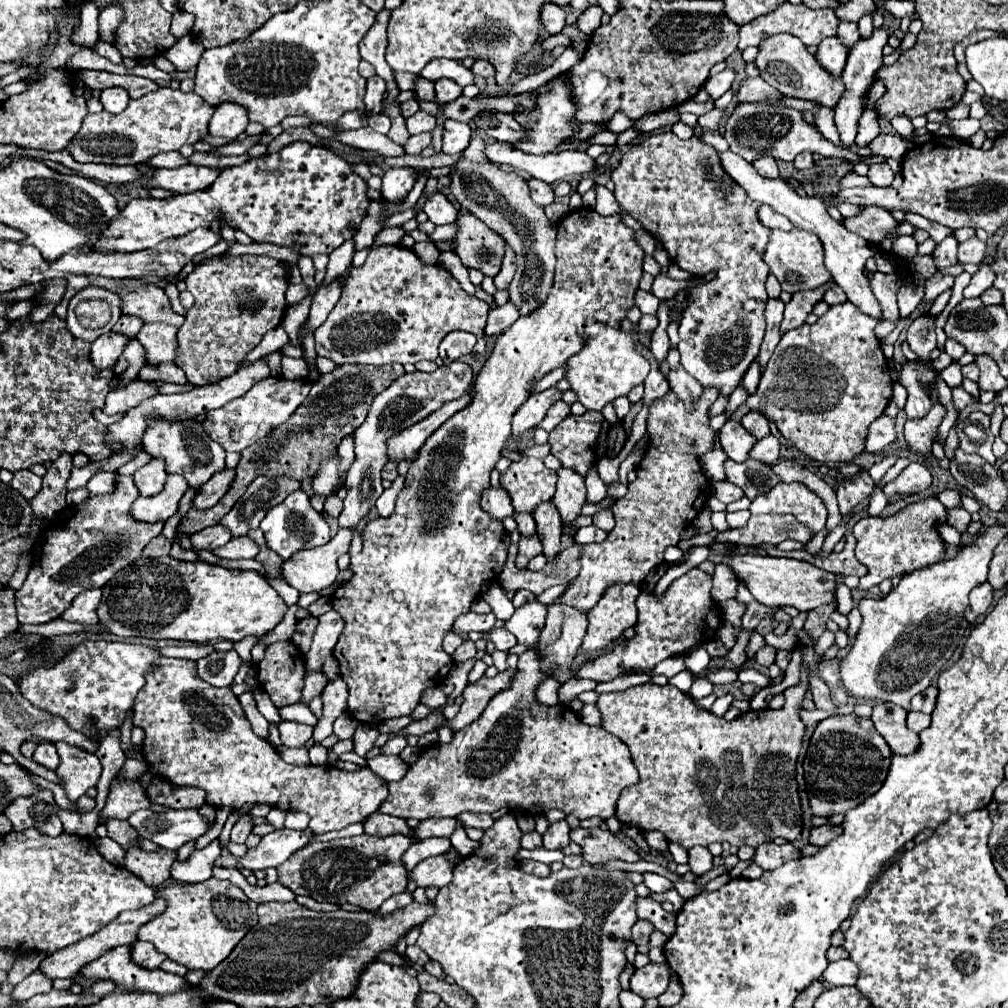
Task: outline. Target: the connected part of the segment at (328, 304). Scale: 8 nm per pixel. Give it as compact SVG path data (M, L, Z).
M334 280L332 284L328 286L320 286L314 300L312 300L312 308L310 308L310 316L308 316L308 322L306 326L302 326L300 334L304 336L306 330L316 330L330 314L330 310L334 308L334 304L338 302L340 298L340 286L338 286L338 280Z

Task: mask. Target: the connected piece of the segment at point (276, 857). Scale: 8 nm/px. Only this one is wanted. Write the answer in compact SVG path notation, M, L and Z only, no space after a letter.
M274 830L266 834L256 848L250 848L246 856L218 856L216 866L228 866L228 868L252 868L252 870L266 870L270 866L280 866L294 854L296 850L304 848L308 844L310 836L296 830Z

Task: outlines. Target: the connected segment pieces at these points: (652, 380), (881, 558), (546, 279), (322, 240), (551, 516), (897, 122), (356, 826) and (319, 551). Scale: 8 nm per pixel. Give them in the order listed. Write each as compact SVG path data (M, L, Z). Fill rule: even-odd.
M654 356L650 358L650 362L652 362L652 370L650 370L650 374L646 376L646 380L644 380L644 396L642 396L642 404L644 404L644 406L652 404L654 400L660 400L660 398L670 390L668 380L666 380L666 378L662 376L662 372L658 370Z
M930 494L924 500L908 504L906 508L898 510L896 514L892 514L888 518L866 516L860 522L856 522L856 526L852 528L852 534L856 536L856 542L858 542L856 544L856 558L858 558L858 562L862 562L868 568L868 574L860 578L857 589L869 590L878 586L882 580L896 580L896 578L902 578L904 574L910 574L912 570L926 568L926 566L946 560L946 542L942 540L936 524L946 524L946 506L938 500L936 494Z
M472 128L472 138L462 158L456 162L456 170L450 174L450 192L470 214L480 218L488 228L498 232L510 248L516 252L516 276L510 282L510 302L518 306L520 316L528 316L538 310L554 284L554 244L556 228L546 218L544 210L530 198L530 190L524 178L516 172L504 172L484 154L486 142L478 128Z
M292 142L280 152L266 154L264 158L250 158L248 162L232 168L224 168L214 184L202 192L176 194L166 200L132 200L124 210L120 210L118 220L112 220L108 228L102 230L102 238L92 246L96 252L134 252L154 248L162 240L184 236L196 228L210 228L212 222L226 222L230 228L248 234L254 242L268 242L294 250L300 256L314 258L316 254L330 254L344 240L354 238L360 222L368 214L370 198L368 184L354 172L354 164L338 156L324 146L312 146L306 142Z
M540 504L534 510L534 520L538 526L538 538L544 546L544 556L552 562L560 552L560 536L562 536L562 518L554 504Z
M896 116L894 120L890 120L890 124L892 124L892 128L894 128L902 138L910 138L912 132L914 132L914 126L912 126L912 122L910 122L906 116Z
M357 822L341 830L334 830L320 835L314 835L310 843L330 841L336 838L353 837L364 833L363 822Z
M338 530L338 534L324 546L294 552L284 564L284 580L300 592L320 592L336 582L336 560L348 552L352 544L352 530Z

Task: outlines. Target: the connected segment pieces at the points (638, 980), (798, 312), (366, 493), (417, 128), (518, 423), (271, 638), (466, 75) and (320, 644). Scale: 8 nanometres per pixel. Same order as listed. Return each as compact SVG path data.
M648 962L642 968L636 968L630 978L630 990L642 998L658 998L668 988L670 968L668 964Z
M828 282L826 286L822 288L816 288L816 290L806 290L806 292L798 292L792 296L792 300L786 304L786 310L784 310L784 320L780 324L780 332L788 332L792 328L798 328L804 324L806 316L812 312L814 304L822 300L824 292L828 290L832 282Z
M450 362L440 366L438 370L426 374L426 372L412 372L396 378L382 394L374 398L374 404L364 420L362 426L356 428L354 432L354 442L356 442L356 460L350 466L348 478L346 478L346 490L348 496L344 498L344 510L338 516L338 526L340 528L354 528L362 518L368 516L370 508L374 508L376 498L382 494L382 478L380 472L386 464L382 460L382 452L386 452L386 436L394 436L394 432L400 432L402 428L408 428L410 424L416 424L418 420L426 418L428 414L436 412L450 400L462 398L472 384L474 372L468 364L464 362Z
M416 112L406 120L408 132L410 134L420 134L420 132L432 132L436 128L436 118L426 114L426 112Z
M548 388L544 392L530 396L526 400L526 404L522 404L522 408L518 408L518 412L512 418L514 420L514 426L512 426L514 434L520 436L520 434L536 428L544 420L550 404L554 404L560 398L562 398L562 392L558 392L554 388Z
M297 604L290 606L282 622L280 622L280 624L278 624L274 628L274 630L272 630L272 632L269 632L268 634L262 637L266 645L272 644L277 641L284 641L287 639L288 640L291 639L292 635L295 632L296 623L297 623L297 619L295 616L296 611L299 608L300 607Z
M446 58L432 60L432 62L424 68L424 72L422 72L420 76L424 76L426 80L432 80L432 82L436 82L436 80L440 80L440 78L450 78L450 80L454 80L456 84L460 84L462 88L474 82L472 72L470 72L466 66L462 66L462 62L446 60Z
M330 610L322 616L318 616L320 624L314 632L314 642L310 652L306 654L306 670L308 672L320 672L324 666L324 660L332 656L334 646L338 642L338 636L342 634L344 620L338 616L336 610Z

